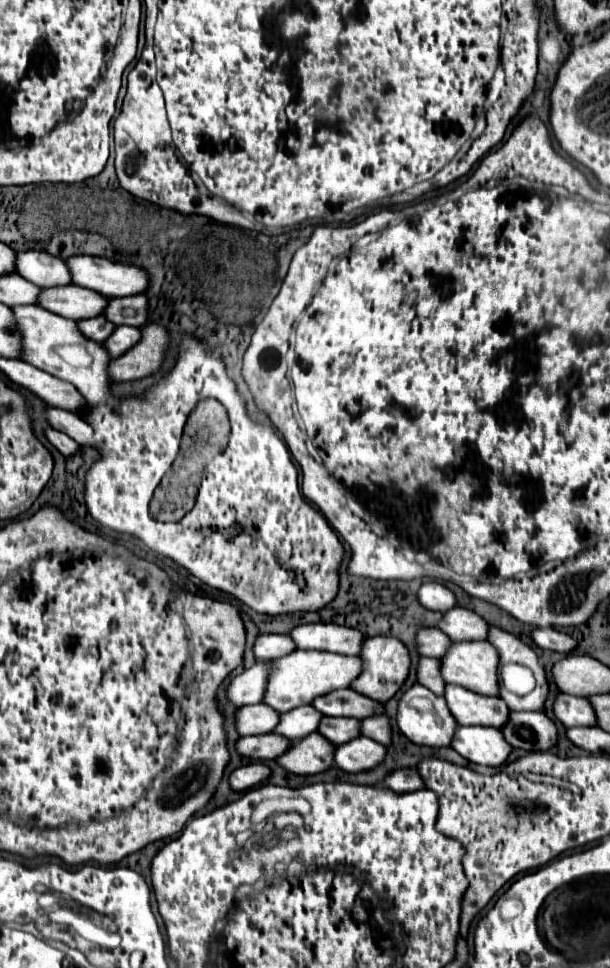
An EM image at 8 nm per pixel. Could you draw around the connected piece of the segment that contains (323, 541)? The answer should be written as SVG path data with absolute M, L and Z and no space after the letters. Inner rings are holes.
M184 337L178 365L144 397L124 399L118 411L90 405L82 419L92 425L104 445L100 451L100 461L96 461L86 475L86 507L90 515L104 527L120 533L138 535L150 551L174 559L202 583L234 595L258 613L282 615L296 611L318 611L336 597L340 581L338 569L344 559L344 547L340 539L336 537L328 521L314 507L310 507L300 493L298 469L294 467L290 453L282 439L276 435L274 427L252 423L252 419L246 415L246 407L236 391L236 385L226 375L220 355L210 351L206 343ZM206 397L218 399L228 411L232 425L228 447L224 449L224 453L218 455L218 459L212 461L210 467L206 467L206 479L202 479L200 493L192 511L184 515L178 523L158 523L150 517L148 503L166 469L170 469L178 455L182 429L190 411L196 407L198 401Z

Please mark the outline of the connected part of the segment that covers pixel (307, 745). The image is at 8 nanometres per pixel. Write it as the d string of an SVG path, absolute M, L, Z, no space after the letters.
M312 733L294 743L290 751L276 759L276 763L296 775L318 775L334 765L334 749L336 745L330 745L324 735Z

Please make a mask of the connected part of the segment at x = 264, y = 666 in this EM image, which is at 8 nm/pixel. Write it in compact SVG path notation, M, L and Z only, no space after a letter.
M258 661L254 667L240 673L228 687L228 699L242 707L252 703L262 703L264 687L268 683L268 675L272 675L272 663Z

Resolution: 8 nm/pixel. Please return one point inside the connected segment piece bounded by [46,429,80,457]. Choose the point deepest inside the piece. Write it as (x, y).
(66, 446)

